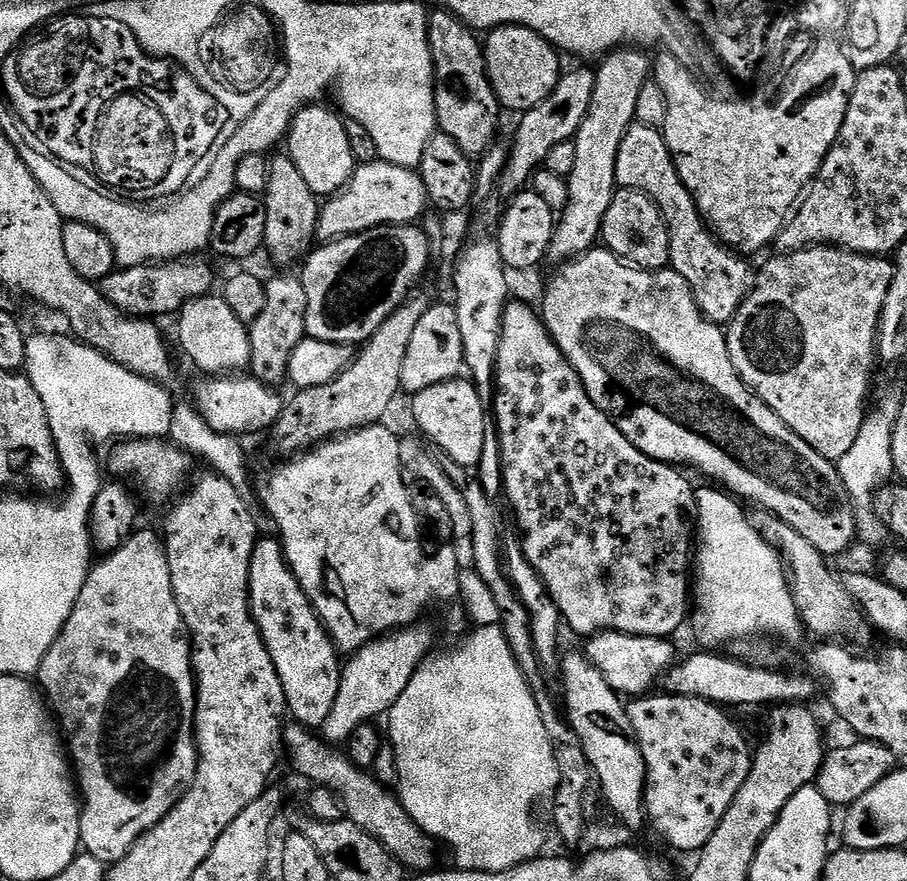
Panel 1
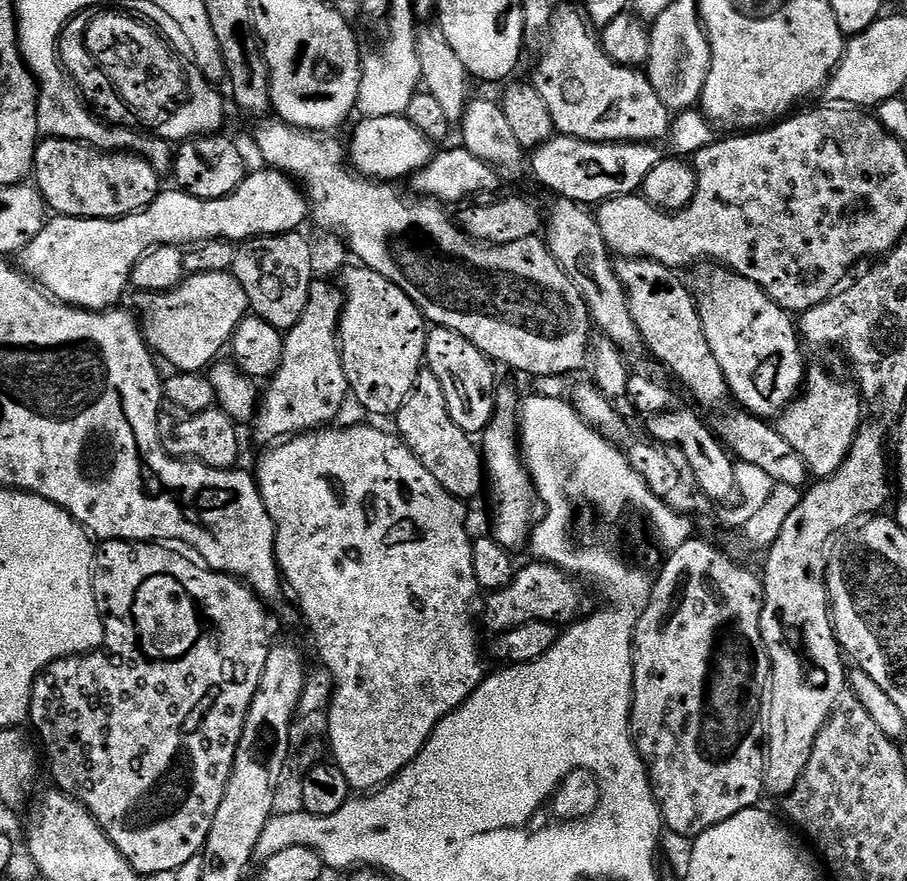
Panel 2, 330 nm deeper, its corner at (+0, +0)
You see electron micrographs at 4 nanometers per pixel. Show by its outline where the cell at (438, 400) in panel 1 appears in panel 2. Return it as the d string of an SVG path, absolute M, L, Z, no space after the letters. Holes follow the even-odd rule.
M432 326L428 329L426 338L426 354L424 355L427 371L442 382L442 390L446 394L446 406L450 406L450 418L458 422L463 432L469 434L483 433L496 409L497 369L474 342L462 338L449 328Z

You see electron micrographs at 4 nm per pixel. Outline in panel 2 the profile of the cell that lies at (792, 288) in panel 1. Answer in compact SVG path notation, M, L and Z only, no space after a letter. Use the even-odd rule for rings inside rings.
M809 367L802 395L789 404L783 415L775 421L776 432L782 434L792 451L797 452L804 460L813 477L827 478L840 469L860 429L862 397L859 391L849 384L839 384L824 368Z

